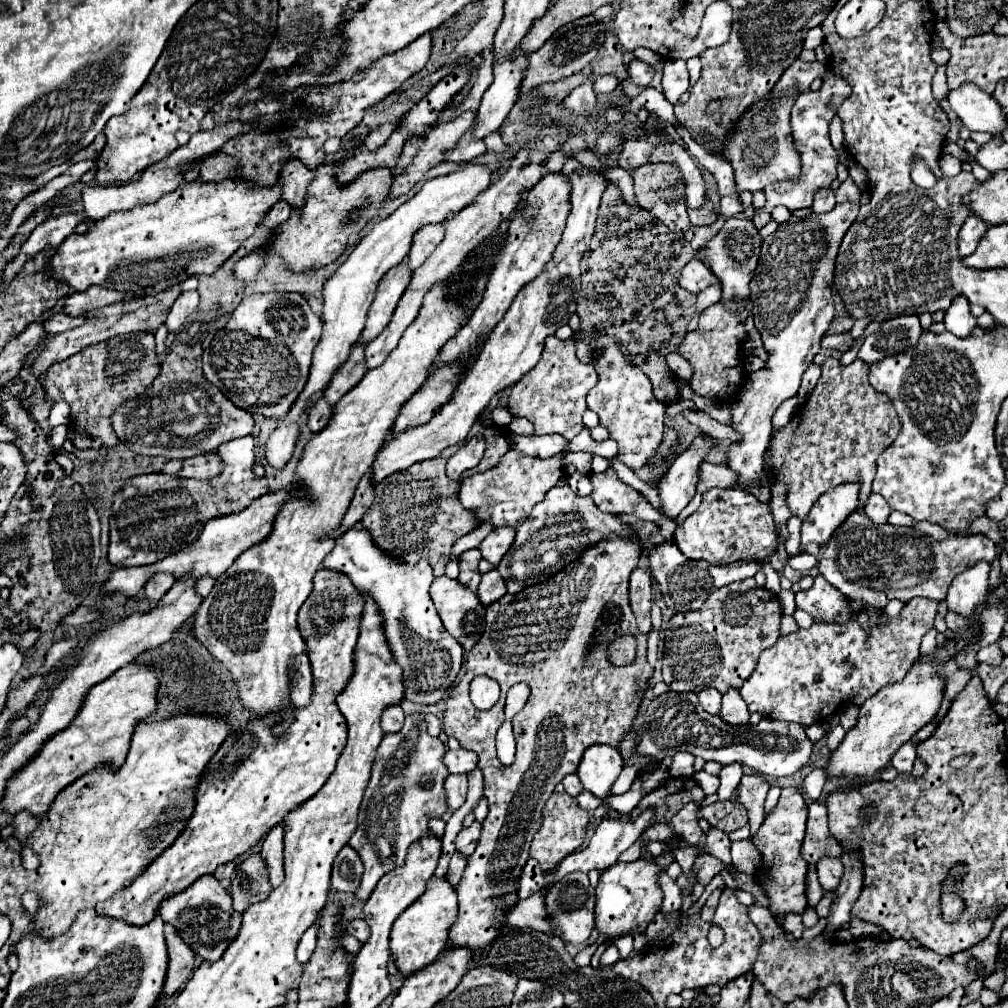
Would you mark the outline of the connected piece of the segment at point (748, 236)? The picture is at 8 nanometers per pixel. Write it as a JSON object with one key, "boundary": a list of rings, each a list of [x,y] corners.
{"boundary":[[[732,217],[724,223],[724,227],[718,231],[718,235],[714,235],[706,245],[702,245],[698,249],[698,255],[704,257],[706,265],[720,279],[720,283],[722,283],[722,301],[730,309],[740,307],[740,301],[732,301],[732,299],[744,299],[744,297],[750,295],[748,283],[752,279],[752,271],[758,265],[760,245],[762,245],[762,241],[758,237],[758,231],[756,231],[754,223],[750,219]]]}

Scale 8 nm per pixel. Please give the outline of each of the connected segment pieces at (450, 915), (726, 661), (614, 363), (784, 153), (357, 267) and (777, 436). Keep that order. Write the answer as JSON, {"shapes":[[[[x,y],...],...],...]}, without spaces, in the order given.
{"shapes":[[[[432,877],[426,885],[424,895],[420,895],[410,905],[410,909],[404,911],[392,925],[390,951],[392,951],[392,959],[398,967],[398,971],[404,977],[408,977],[436,961],[436,957],[448,943],[448,929],[454,925],[456,915],[458,915],[458,901],[456,901],[454,887],[446,879]]],[[[754,579],[714,591],[698,611],[676,613],[664,631],[664,683],[672,691],[714,687],[722,693],[728,687],[740,687],[756,669],[758,655],[780,637],[780,615],[778,597],[768,589],[760,589]]],[[[596,335],[596,339],[598,339],[598,349],[602,349],[602,355],[596,357],[594,361],[598,383],[588,393],[588,409],[598,413],[600,425],[606,427],[610,437],[618,443],[620,459],[632,471],[638,471],[656,455],[656,449],[662,443],[666,405],[654,399],[650,379],[642,371],[636,371],[630,365],[630,361],[620,353],[614,339],[606,339],[600,335]]],[[[796,59],[776,81],[770,95],[760,103],[758,101],[752,103],[748,107],[748,113],[742,113],[740,119],[732,125],[732,131],[726,135],[724,141],[724,157],[734,167],[736,185],[740,191],[744,189],[758,191],[774,181],[780,179],[796,181],[796,177],[799,177],[802,164],[790,133],[790,109],[796,97],[804,93],[816,77],[824,75],[826,75],[826,65],[822,65],[820,61],[806,63]]],[[[468,163],[458,171],[452,171],[442,177],[434,177],[422,185],[422,189],[404,205],[400,205],[388,219],[378,221],[374,229],[354,247],[354,251],[348,255],[348,259],[338,267],[338,271],[326,281],[324,285],[324,331],[322,339],[314,349],[314,361],[310,369],[308,383],[302,391],[302,395],[296,399],[296,405],[288,411],[288,415],[280,421],[278,429],[268,437],[266,441],[266,459],[272,467],[284,467],[286,461],[292,457],[294,443],[298,439],[298,415],[302,409],[306,409],[308,399],[316,391],[324,391],[334,375],[334,371],[348,359],[348,353],[352,345],[356,343],[356,337],[360,337],[360,329],[364,327],[364,317],[368,313],[368,305],[372,303],[372,297],[376,293],[376,285],[388,269],[396,267],[408,253],[412,243],[412,233],[428,223],[440,223],[448,217],[448,213],[456,213],[470,205],[480,191],[484,191],[490,183],[492,169],[486,169],[482,165]]],[[[828,357],[814,391],[794,413],[790,423],[780,427],[770,439],[768,461],[772,479],[788,487],[786,503],[790,513],[798,519],[808,515],[810,507],[824,491],[840,483],[858,481],[862,485],[858,509],[862,509],[868,499],[876,459],[900,431],[892,401],[870,385],[868,373],[870,365],[864,361],[856,359],[844,367],[840,359]]]]}

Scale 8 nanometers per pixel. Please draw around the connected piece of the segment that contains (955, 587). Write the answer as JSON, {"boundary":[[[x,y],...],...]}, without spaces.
{"boundary":[[[980,561],[974,567],[960,573],[952,581],[946,595],[948,611],[954,611],[962,617],[972,619],[976,607],[988,595],[988,573],[990,573],[990,565],[986,561]]]}

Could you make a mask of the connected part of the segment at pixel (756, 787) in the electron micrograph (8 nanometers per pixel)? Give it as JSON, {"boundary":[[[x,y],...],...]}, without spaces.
{"boundary":[[[742,775],[738,801],[748,811],[750,835],[754,835],[758,831],[758,827],[762,825],[762,821],[764,821],[764,799],[766,799],[768,789],[770,789],[770,785],[764,777],[760,777],[760,775]]]}

